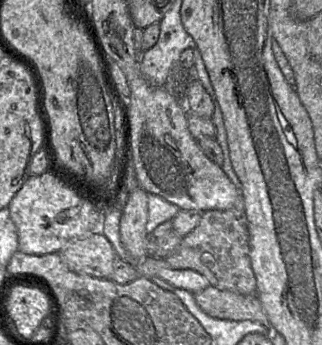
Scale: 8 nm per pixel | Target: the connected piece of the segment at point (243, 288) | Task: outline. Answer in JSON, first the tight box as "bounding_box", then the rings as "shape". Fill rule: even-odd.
{"bounding_box":[136,196,257,295],"shape":[[[240,196],[232,207],[226,210],[208,210],[202,213],[198,225],[185,237],[175,252],[164,259],[157,259],[152,256],[146,256],[137,262],[136,270],[139,276],[151,279],[162,268],[171,269],[191,269],[204,276],[210,285],[220,289],[228,290],[242,295],[257,295],[256,278],[251,267],[249,231],[245,213],[243,197]]]}

